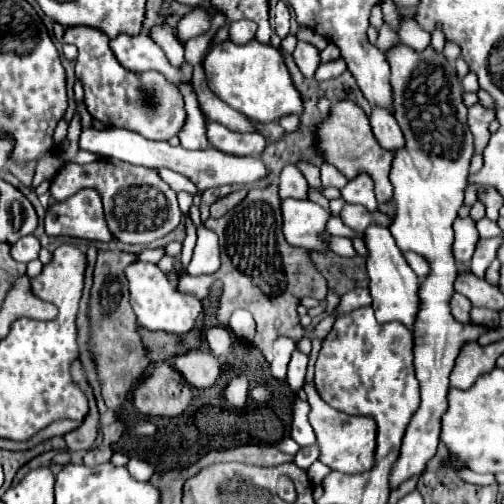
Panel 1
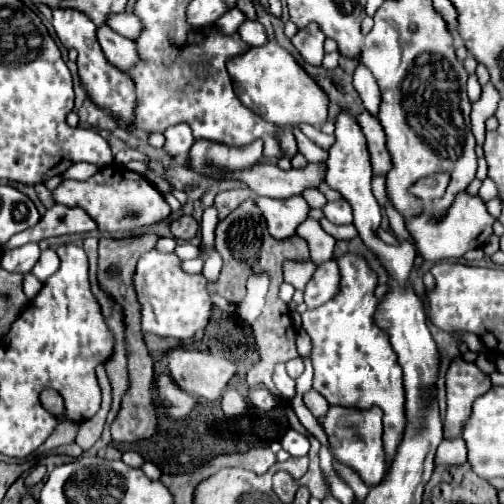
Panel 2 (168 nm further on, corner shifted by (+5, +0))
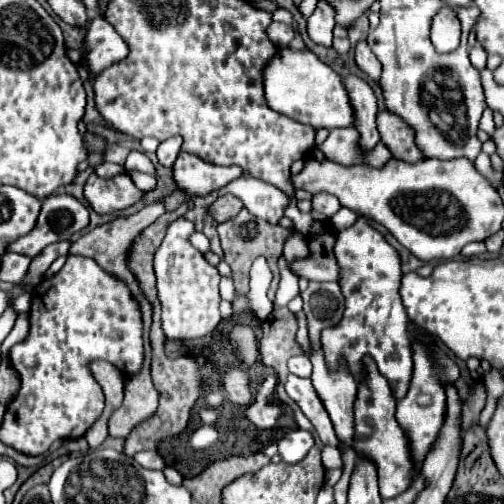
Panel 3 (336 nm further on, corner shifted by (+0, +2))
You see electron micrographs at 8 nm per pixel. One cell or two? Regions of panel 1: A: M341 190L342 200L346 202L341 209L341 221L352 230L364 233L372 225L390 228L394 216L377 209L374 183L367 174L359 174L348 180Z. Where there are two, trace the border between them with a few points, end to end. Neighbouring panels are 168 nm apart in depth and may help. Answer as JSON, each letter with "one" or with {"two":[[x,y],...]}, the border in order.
{"A":{"two":[[346,203],[365,205],[370,210],[377,209]]}}

